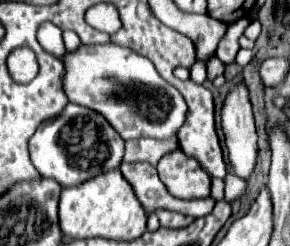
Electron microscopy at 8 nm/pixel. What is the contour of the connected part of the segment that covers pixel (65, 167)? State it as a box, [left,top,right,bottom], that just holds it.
[29,102,125,188]

